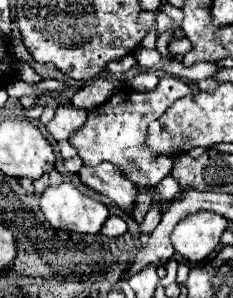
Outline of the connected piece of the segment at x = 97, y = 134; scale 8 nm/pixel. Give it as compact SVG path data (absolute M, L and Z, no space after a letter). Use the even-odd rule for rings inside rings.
M164 76L160 78L160 84L152 92L138 92L132 88L120 88L116 90L104 104L96 108L88 108L88 118L82 128L78 128L68 140L70 144L78 150L78 156L86 166L96 166L100 162L110 162L124 172L128 180L134 184L140 184L144 188L144 194L136 196L136 208L132 208L130 216L142 224L146 212L152 206L152 198L146 194L146 186L158 184L162 178L166 178L172 172L174 158L170 156L156 156L150 148L144 148L144 136L148 136L148 124L160 114L166 112L168 106L172 106L176 100L192 94L192 88L186 80L174 78L174 76ZM162 160L162 170L158 170L158 162Z

